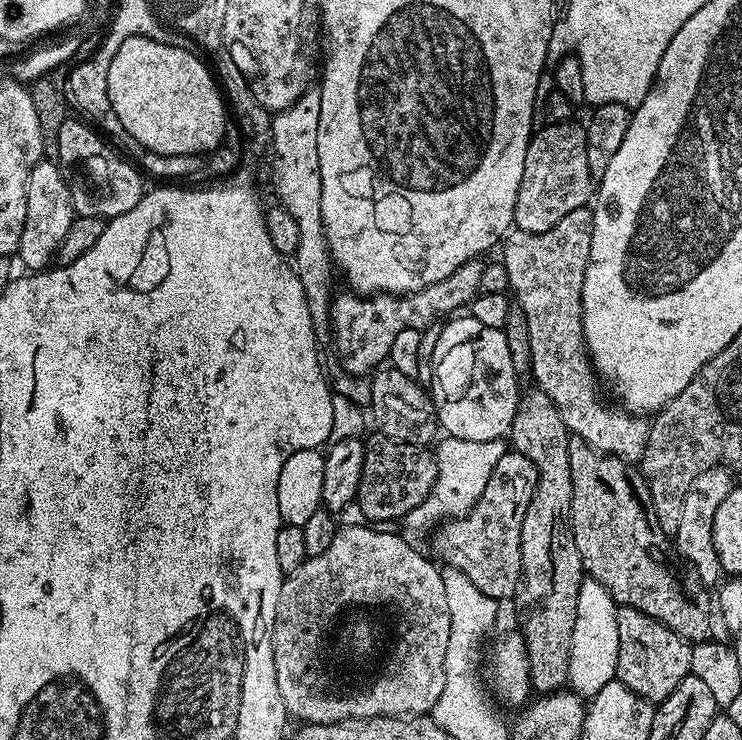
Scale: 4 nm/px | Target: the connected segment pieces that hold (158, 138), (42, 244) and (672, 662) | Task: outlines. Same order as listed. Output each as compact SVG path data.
M131 36L118 46L114 62L110 62L108 97L114 114L118 114L118 122L126 126L126 134L151 152L167 156L198 156L224 143L226 100L218 87L217 77L208 73L207 66L198 57L196 52L160 44L151 36Z
M42 158L32 167L26 185L26 222L22 226L18 257L28 270L44 270L53 263L58 246L62 238L66 238L66 230L70 230L74 219L68 181L60 171L59 163L49 160Z
M617 607L618 618L618 666L619 680L630 690L634 690L644 700L659 702L664 700L690 675L692 670L692 644L683 640L674 630L662 622L650 618L633 608Z

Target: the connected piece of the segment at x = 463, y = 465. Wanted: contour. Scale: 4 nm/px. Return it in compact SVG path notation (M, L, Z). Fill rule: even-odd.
M457 436L443 437L434 448L436 457L436 478L430 494L413 510L401 519L400 533L407 545L417 547L426 530L435 529L443 520L464 516L472 508L474 502L481 497L486 488L494 466L506 451L503 439L474 442L472 439L460 439Z

